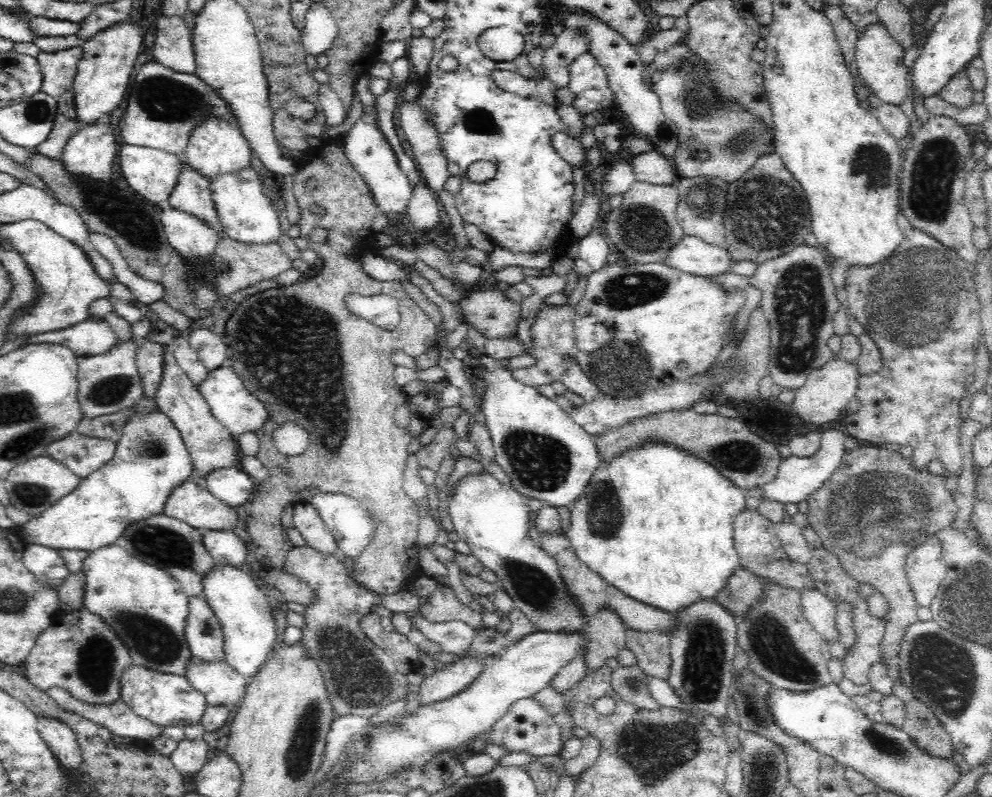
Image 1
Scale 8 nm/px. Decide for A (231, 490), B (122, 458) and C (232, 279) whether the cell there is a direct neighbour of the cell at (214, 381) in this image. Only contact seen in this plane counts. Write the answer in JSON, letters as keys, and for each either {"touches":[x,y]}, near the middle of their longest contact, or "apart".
{"A":"apart","B":"apart","C":"apart"}

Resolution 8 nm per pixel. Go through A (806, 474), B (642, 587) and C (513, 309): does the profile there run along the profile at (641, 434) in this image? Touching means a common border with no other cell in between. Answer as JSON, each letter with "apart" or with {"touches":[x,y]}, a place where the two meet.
{"A":{"touches":[772,478]},"B":{"touches":[679,451]},"C":"apart"}

